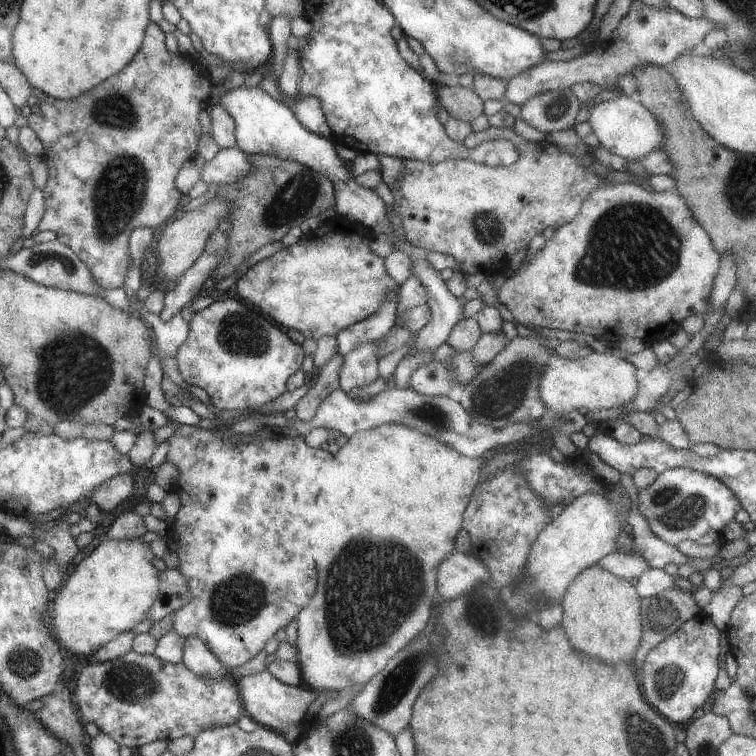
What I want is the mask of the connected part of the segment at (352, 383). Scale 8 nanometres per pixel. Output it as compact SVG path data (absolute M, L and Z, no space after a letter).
M376 341L367 342L342 356L338 386L344 392L366 386L376 379L375 368L379 359L374 355L375 345Z

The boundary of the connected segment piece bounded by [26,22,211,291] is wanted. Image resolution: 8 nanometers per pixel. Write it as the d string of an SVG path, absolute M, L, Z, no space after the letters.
M150 22L144 30L144 35L135 56L117 74L109 76L101 84L90 88L87 92L72 98L71 100L54 99L50 96L38 98L36 104L39 110L27 117L27 127L42 143L42 159L48 170L47 180L40 188L44 196L44 214L37 224L35 232L53 231L56 234L57 242L64 244L73 251L77 258L89 269L90 278L94 280L96 287L102 291L110 291L122 286L125 273L129 268L128 261L128 238L131 231L139 227L147 227L155 235L161 225L164 225L177 210L176 203L182 194L175 188L174 178L177 171L196 154L196 146L199 131L199 112L209 108L208 91L211 86L207 67L198 58L185 57L180 54L169 52L164 45L165 34L159 29L157 23Z

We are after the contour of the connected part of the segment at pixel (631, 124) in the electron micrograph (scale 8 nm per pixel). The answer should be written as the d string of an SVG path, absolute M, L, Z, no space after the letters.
M625 96L599 102L589 112L586 121L589 123L590 131L597 137L598 144L625 160L632 161L659 149L664 139L662 126L658 125L654 116L640 102Z

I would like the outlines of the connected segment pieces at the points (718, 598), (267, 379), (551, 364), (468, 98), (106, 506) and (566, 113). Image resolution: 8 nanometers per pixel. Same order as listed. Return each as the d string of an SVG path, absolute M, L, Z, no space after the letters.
M721 584L716 591L711 593L711 599L702 607L702 611L709 616L715 628L725 632L730 612L742 597L741 589L735 585L723 587Z
M223 298L194 313L188 320L188 335L175 353L176 367L185 384L205 390L209 402L217 410L249 410L279 396L285 389L285 380L301 368L306 345L292 342L287 333L265 320L259 313L246 308L237 300Z
M591 352L578 359L564 359L551 354L547 357L539 377L537 394L545 408L554 411L623 407L636 395L636 386L643 373L628 361L608 353Z
M436 84L437 106L447 111L454 119L465 122L482 114L482 100L469 88L461 85L448 86Z
M129 473L115 475L99 485L86 502L95 504L101 513L108 513L115 510L121 502L125 502L131 496L131 490L133 490L133 480Z
M561 87L526 98L520 104L519 116L531 128L548 135L550 132L573 128L580 104L570 87Z

